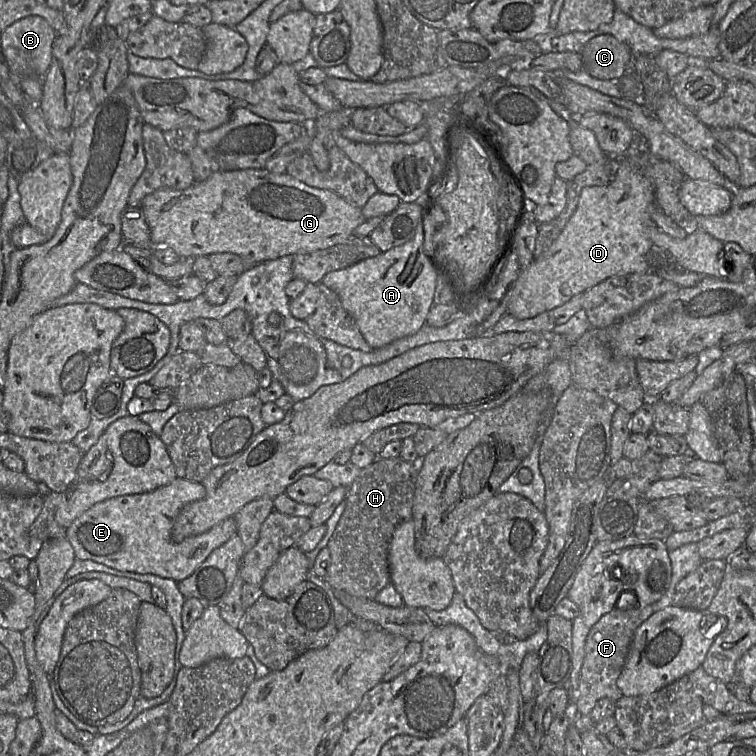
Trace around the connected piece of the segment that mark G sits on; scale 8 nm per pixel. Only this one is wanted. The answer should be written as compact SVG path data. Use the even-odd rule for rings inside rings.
M265 168L216 172L206 180L194 182L189 188L183 190L162 188L147 195L142 200L140 207L143 210L146 222L150 228L152 246L168 246L173 249L180 258L194 258L197 256L208 256L214 253L229 252L237 254L247 263L255 264L276 260L291 254L295 255L335 246L351 238L354 229L366 220L362 214L361 208L349 204L334 192L308 186L287 173L277 174L269 172Z

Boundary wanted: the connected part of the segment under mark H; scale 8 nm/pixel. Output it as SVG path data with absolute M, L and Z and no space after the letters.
M399 457L377 458L348 488L346 508L327 545L331 564L325 579L335 590L374 600L391 583L389 546L396 528L412 519L418 467Z

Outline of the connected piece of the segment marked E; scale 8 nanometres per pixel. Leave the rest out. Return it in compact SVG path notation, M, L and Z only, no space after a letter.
M177 477L173 482L156 490L110 498L93 505L66 528L65 537L72 545L75 557L80 560L92 560L119 571L153 574L180 582L189 577L213 550L237 534L235 518L230 517L202 534L186 538L180 543L172 542L170 538L171 529L180 511L185 505L200 500L205 495L206 489L201 482Z

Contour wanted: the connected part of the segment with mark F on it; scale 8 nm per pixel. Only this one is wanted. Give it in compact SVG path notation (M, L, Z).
M652 605L643 608L621 610L615 607L590 629L585 643L585 656L581 668L578 692L571 709L571 724L573 723L579 734L596 723L591 720L591 712L596 702L601 698L619 700L623 694L617 686L629 653L630 645L636 629L655 611Z

